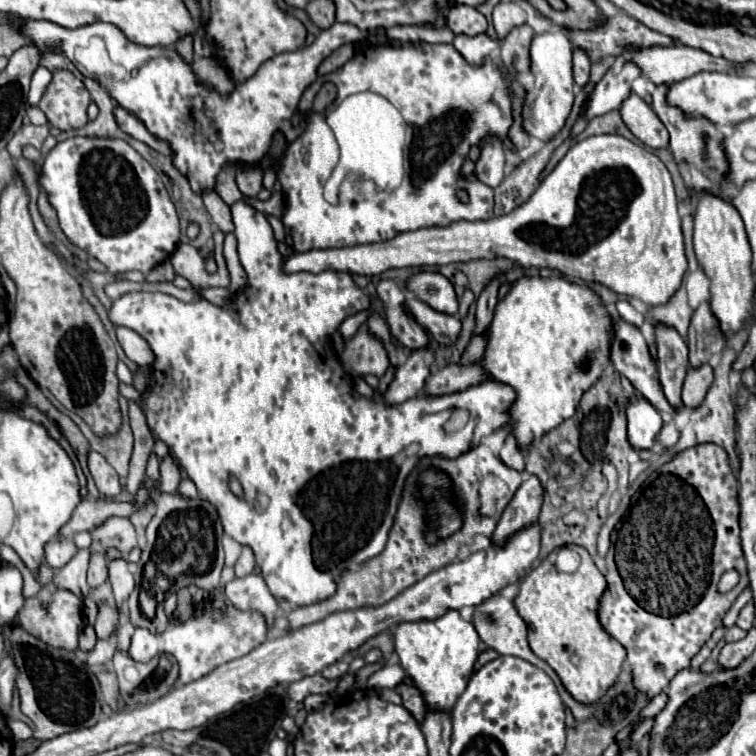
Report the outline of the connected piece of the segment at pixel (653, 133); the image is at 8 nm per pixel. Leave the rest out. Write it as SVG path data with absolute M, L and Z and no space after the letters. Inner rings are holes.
M632 93L620 107L622 119L626 121L628 129L646 145L652 149L668 149L668 131L658 119L658 115L652 111L650 105L646 105L636 93Z

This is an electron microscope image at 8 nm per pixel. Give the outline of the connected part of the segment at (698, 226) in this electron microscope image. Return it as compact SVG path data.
M702 189L694 213L694 251L710 277L710 305L724 333L736 333L754 315L754 273L750 269L752 253L746 239L744 223L732 203Z

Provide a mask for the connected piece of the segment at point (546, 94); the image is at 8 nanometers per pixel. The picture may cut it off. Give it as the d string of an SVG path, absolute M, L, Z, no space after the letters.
M546 31L532 39L532 71L536 75L534 89L528 91L524 103L524 129L528 135L534 135L542 141L550 141L566 123L570 115L574 93L572 93L572 45L562 31Z

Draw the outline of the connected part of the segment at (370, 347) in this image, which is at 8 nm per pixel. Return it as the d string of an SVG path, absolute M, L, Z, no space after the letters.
M360 325L354 337L346 341L340 357L342 367L350 375L376 375L382 377L390 367L388 351L384 343L368 331L368 325Z

